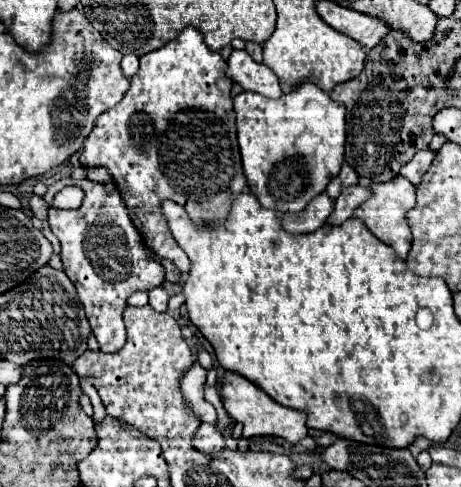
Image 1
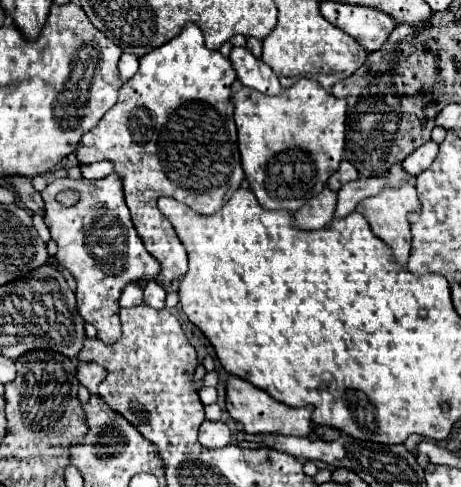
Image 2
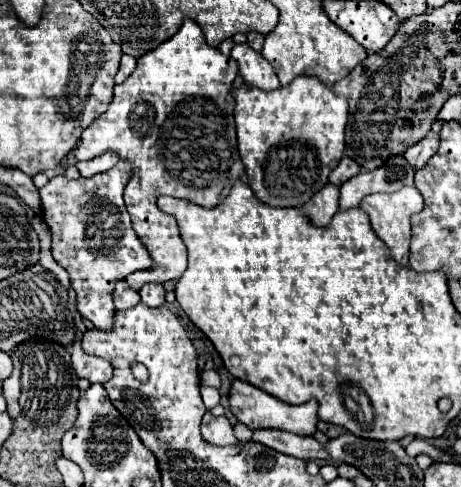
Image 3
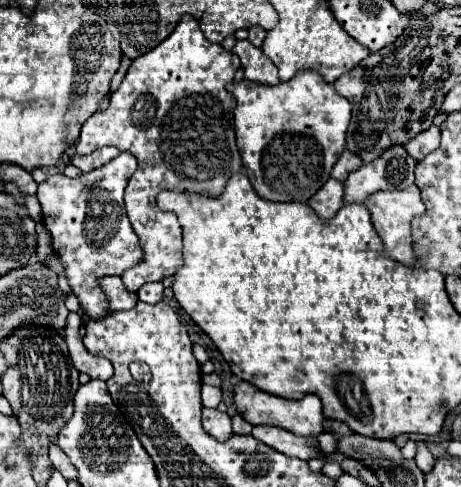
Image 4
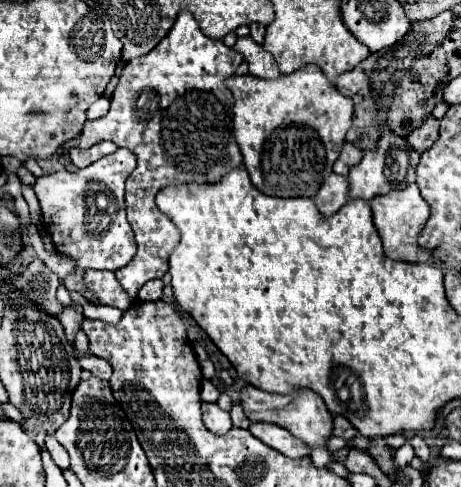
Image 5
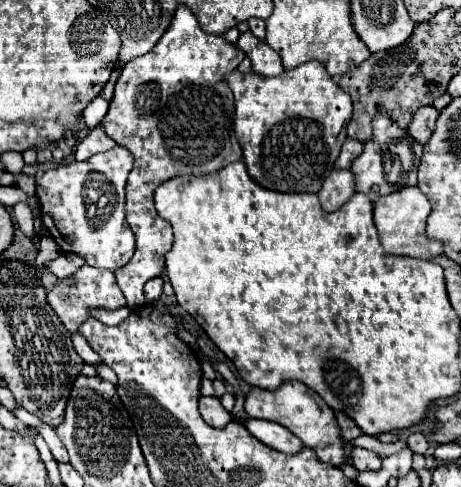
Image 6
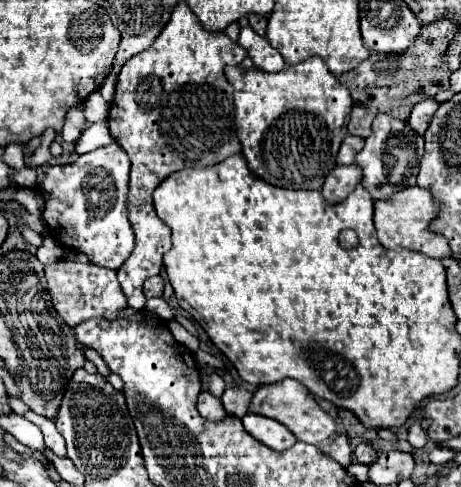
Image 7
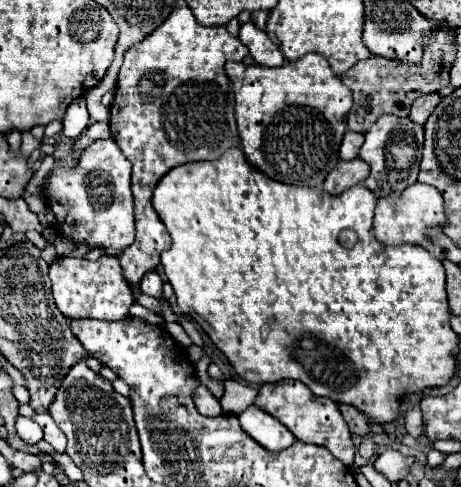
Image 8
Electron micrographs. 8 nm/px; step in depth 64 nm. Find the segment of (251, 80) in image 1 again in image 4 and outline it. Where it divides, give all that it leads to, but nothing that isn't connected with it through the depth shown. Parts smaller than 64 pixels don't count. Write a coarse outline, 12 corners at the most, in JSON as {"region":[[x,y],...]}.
{"region":[[238,40],[244,76],[258,84],[276,84],[278,68],[262,48]]}

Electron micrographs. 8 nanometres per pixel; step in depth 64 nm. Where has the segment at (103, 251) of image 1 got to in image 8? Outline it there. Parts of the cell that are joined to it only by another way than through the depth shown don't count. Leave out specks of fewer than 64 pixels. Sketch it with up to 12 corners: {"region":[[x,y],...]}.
{"region":[[94,140],[54,168],[56,230],[104,254],[134,240],[132,164]]}

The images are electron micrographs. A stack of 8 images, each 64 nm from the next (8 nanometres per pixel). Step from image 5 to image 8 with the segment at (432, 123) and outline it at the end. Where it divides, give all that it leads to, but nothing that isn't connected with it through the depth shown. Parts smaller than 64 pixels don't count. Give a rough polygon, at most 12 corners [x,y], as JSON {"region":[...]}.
{"region":[[438,92],[416,98],[410,118],[424,124],[440,102]]}

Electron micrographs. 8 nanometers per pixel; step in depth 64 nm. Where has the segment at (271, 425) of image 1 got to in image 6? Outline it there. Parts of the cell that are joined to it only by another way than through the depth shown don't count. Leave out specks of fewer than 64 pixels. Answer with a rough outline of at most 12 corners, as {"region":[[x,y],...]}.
{"region":[[302,382],[246,394],[246,414],[286,426],[346,464],[334,410]]}

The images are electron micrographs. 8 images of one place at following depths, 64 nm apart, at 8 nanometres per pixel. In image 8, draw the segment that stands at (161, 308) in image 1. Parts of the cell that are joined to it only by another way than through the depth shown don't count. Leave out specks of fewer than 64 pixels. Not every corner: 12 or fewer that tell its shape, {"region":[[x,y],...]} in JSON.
{"region":[[146,272],[140,290],[162,298],[162,280],[156,272]]}

